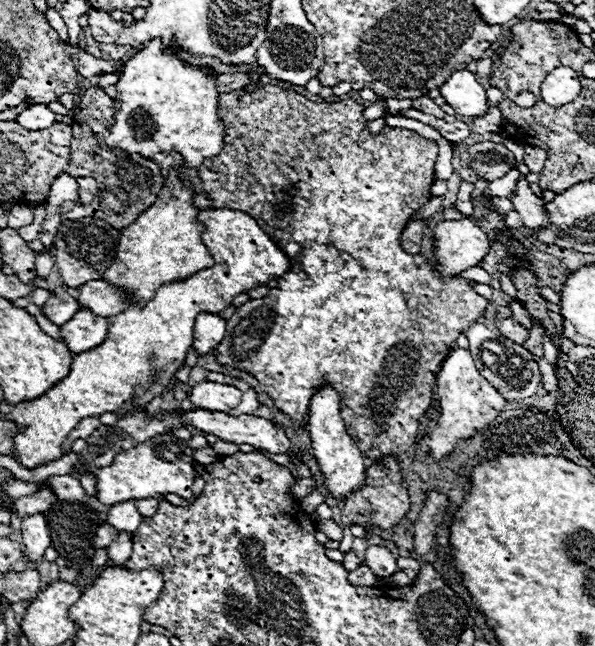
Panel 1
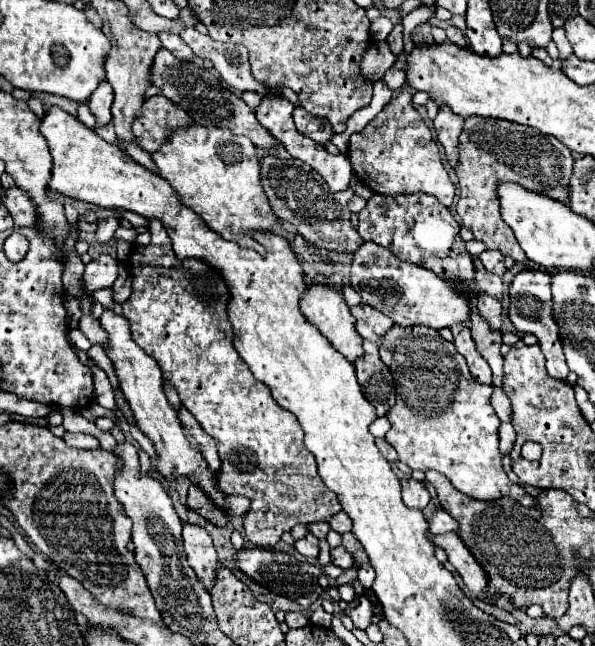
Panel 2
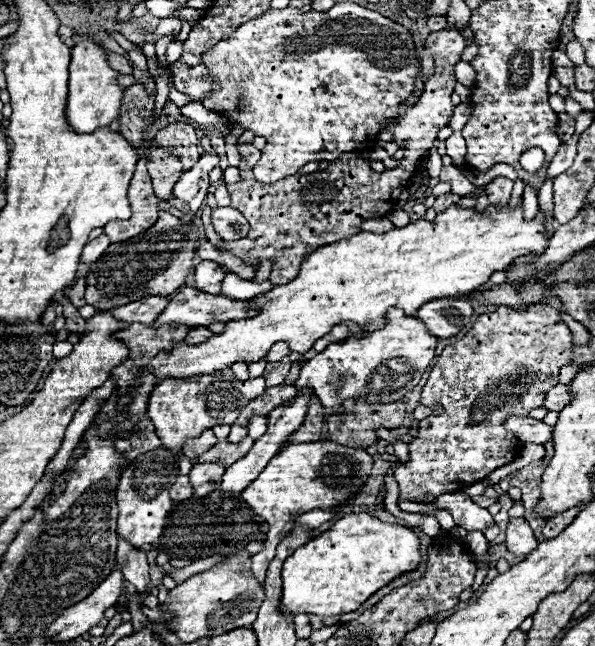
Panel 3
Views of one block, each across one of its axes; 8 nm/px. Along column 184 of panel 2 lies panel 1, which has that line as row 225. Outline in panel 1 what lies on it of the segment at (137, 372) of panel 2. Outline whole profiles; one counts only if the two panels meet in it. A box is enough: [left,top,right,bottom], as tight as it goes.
[434,218,492,276]

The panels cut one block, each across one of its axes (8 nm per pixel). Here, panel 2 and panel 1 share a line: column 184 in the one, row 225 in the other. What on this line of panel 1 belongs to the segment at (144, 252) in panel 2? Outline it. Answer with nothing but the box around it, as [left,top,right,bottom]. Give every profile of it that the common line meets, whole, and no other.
[198,84,490,460]

